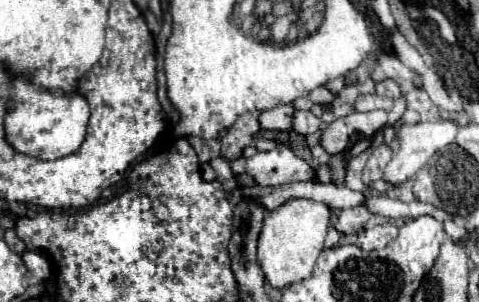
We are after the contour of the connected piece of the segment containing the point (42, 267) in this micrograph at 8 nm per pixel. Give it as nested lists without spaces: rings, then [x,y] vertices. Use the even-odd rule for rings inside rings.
[[[27,250],[25,254],[23,254],[23,262],[25,262],[25,266],[27,266],[27,270],[31,272],[31,276],[35,278],[35,280],[45,280],[45,278],[49,278],[49,274],[51,274],[51,266],[49,266],[49,260],[45,258],[45,256],[41,256],[39,252],[33,252],[33,250]]]

